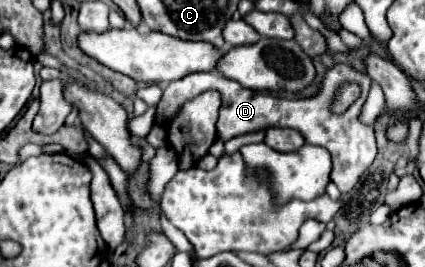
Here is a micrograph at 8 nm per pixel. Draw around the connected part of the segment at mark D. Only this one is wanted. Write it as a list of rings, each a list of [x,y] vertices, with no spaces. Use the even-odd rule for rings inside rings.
[[[336,64],[324,78],[322,90],[312,96],[312,98],[300,98],[300,100],[288,100],[288,98],[274,98],[270,94],[260,94],[250,88],[242,88],[238,82],[218,74],[218,72],[196,72],[188,74],[186,78],[174,80],[168,84],[164,90],[162,100],[158,102],[158,118],[170,120],[176,112],[178,106],[182,106],[184,100],[191,100],[198,94],[206,90],[218,90],[222,96],[222,108],[220,108],[220,120],[218,120],[218,136],[220,140],[230,140],[248,132],[258,132],[258,130],[268,130],[268,128],[294,128],[300,130],[302,136],[306,138],[308,144],[318,144],[330,150],[334,170],[332,170],[332,182],[338,186],[342,194],[350,192],[358,178],[364,174],[364,170],[372,164],[376,156],[376,138],[374,138],[374,128],[368,124],[360,122],[360,112],[366,102],[368,90],[370,90],[370,78],[364,72],[356,72],[354,68],[346,64]],[[346,82],[356,82],[360,86],[360,96],[356,102],[342,114],[332,112],[332,102],[336,98],[336,92],[346,84]]]

